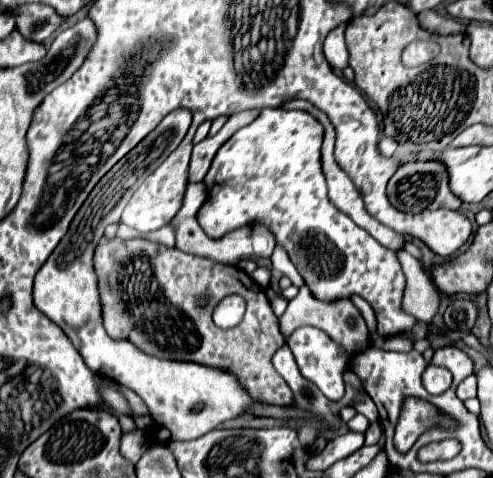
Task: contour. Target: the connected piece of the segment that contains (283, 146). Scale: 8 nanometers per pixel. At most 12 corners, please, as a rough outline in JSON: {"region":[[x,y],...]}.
{"region":[[264,109],[216,153],[198,223],[262,221],[316,299],[412,331],[394,251],[328,201],[322,125]]}

